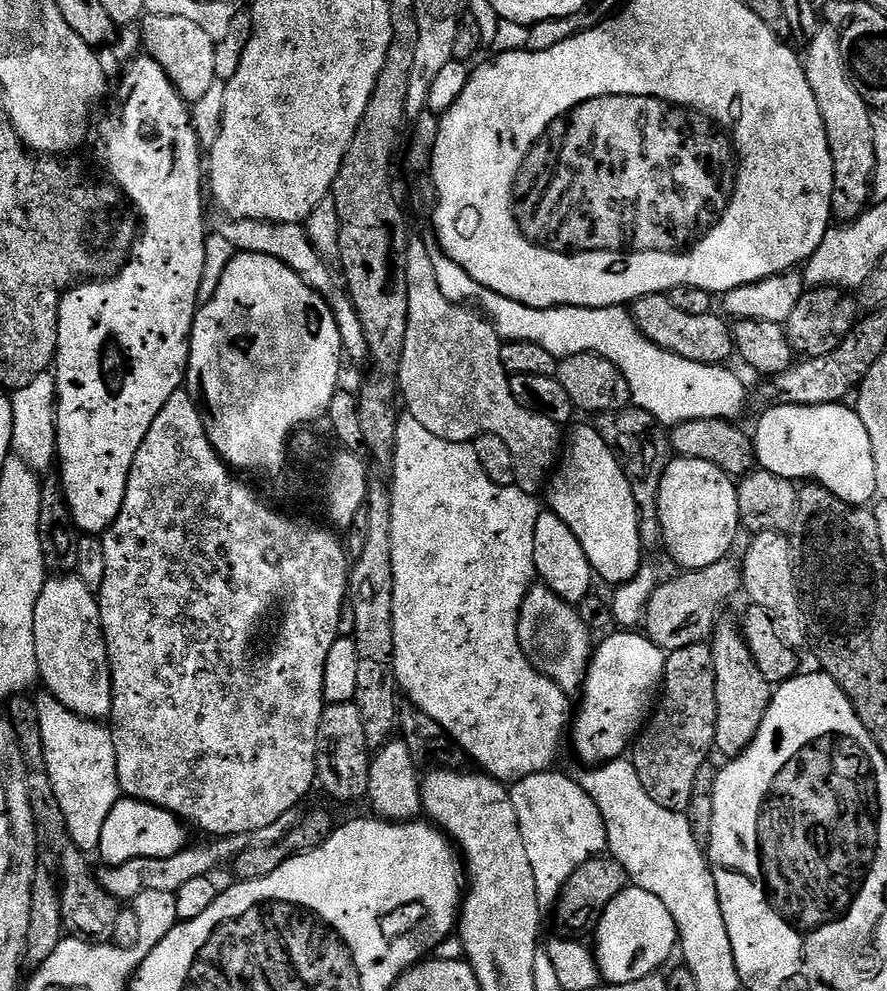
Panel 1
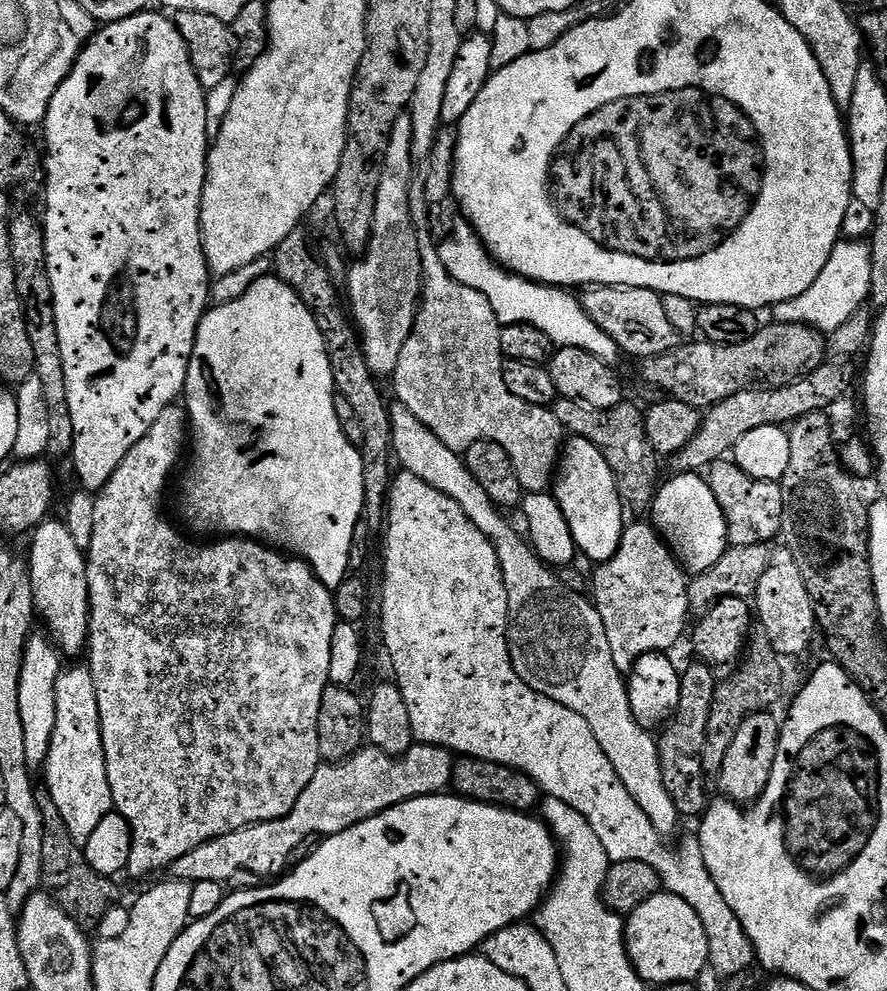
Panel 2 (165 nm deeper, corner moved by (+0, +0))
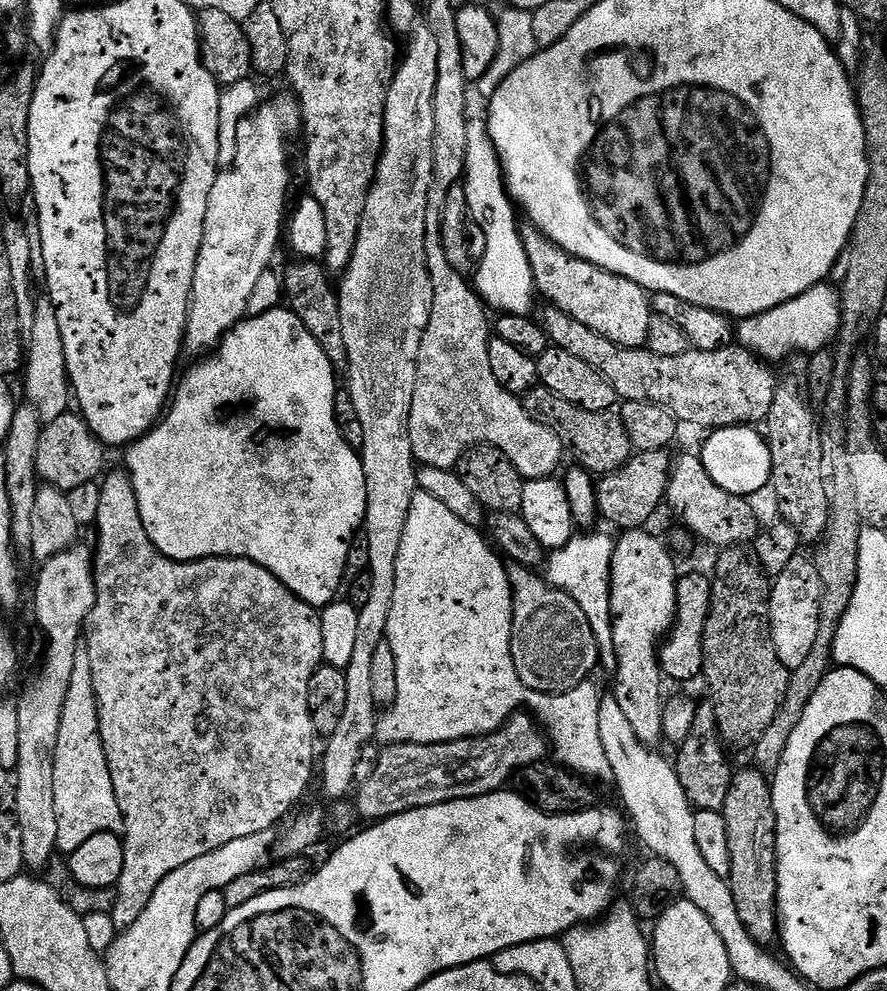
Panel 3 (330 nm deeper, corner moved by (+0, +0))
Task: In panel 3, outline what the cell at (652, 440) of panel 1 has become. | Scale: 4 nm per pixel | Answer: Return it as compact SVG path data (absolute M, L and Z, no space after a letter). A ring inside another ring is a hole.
M543 386L523 393L522 403L535 420L540 420L550 430L554 430L556 437L564 443L565 449L570 450L571 455L573 452L580 459L577 461L593 474L617 472L634 455L630 434L626 432L626 426L615 411L582 410L574 406L574 402L558 398L558 394Z

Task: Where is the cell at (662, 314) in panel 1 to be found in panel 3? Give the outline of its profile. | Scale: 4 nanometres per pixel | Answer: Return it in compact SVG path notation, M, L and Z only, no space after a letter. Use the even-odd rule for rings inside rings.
M531 222L520 230L526 254L530 258L530 270L534 274L537 293L548 299L551 307L578 318L582 326L591 332L610 338L620 348L643 348L648 343L650 322L654 315L649 293L625 276L608 272L577 256L564 252L550 238L546 238Z

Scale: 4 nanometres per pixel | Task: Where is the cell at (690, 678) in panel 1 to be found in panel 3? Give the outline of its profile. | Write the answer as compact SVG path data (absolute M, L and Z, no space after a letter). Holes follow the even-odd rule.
M704 702L697 707L694 726L690 726L690 734L686 734L684 741L678 745L677 752L680 753L674 756L674 767L678 782L682 782L682 790L686 790L686 798L693 809L723 813L726 794L730 794L734 765L728 761L729 753L724 741L720 739L718 718L712 703Z

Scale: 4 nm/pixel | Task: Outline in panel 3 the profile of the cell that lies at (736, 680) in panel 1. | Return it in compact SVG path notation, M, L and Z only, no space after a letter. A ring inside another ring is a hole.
M755 766L733 771L730 782L730 794L726 794L723 810L724 829L728 839L730 854L730 874L728 885L734 894L734 906L738 910L738 918L742 918L742 926L746 926L746 934L754 938L761 946L772 946L778 940L778 921L776 918L776 815L772 801L772 785L769 777Z

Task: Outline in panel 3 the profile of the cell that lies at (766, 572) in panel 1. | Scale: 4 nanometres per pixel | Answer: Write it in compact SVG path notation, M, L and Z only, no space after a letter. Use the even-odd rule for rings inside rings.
M801 554L792 559L786 570L782 570L772 580L772 597L768 607L770 630L774 650L789 670L802 666L806 662L810 650L814 650L814 642L818 638L820 625L820 599L822 598L822 578L818 578L815 559Z

